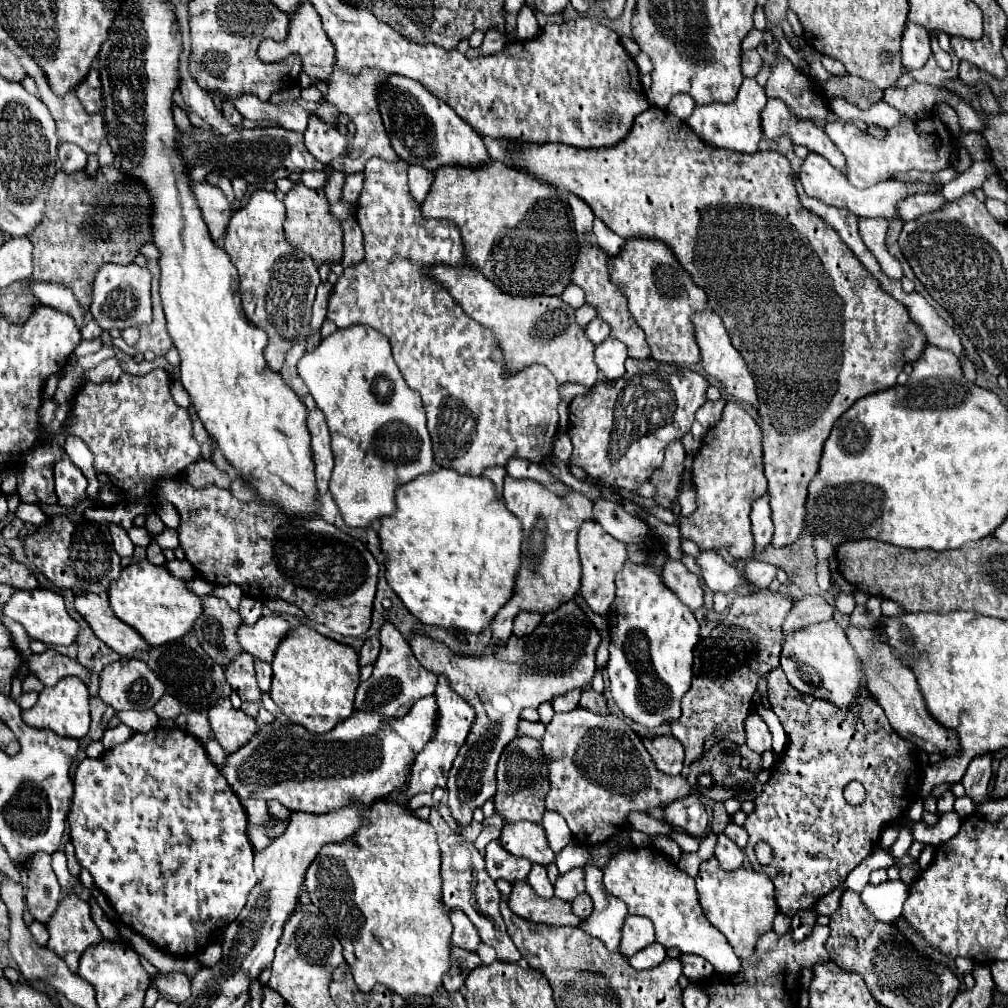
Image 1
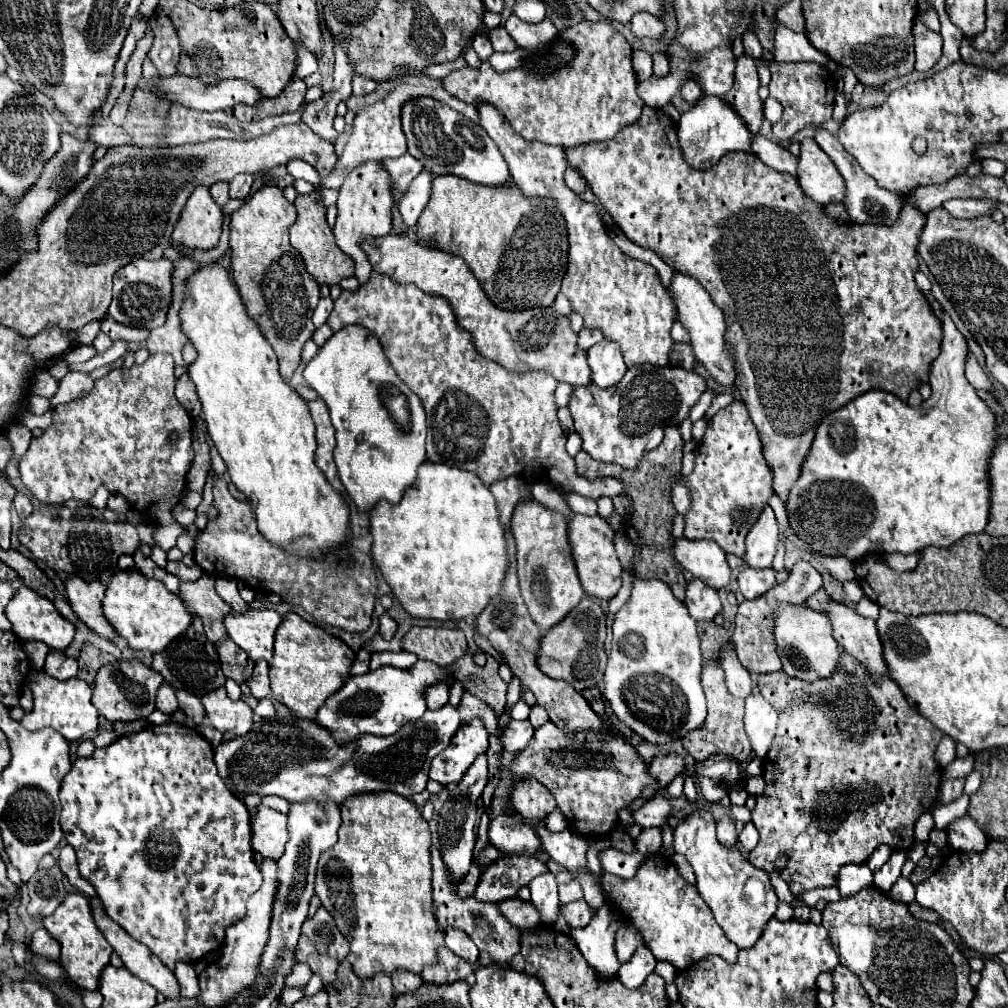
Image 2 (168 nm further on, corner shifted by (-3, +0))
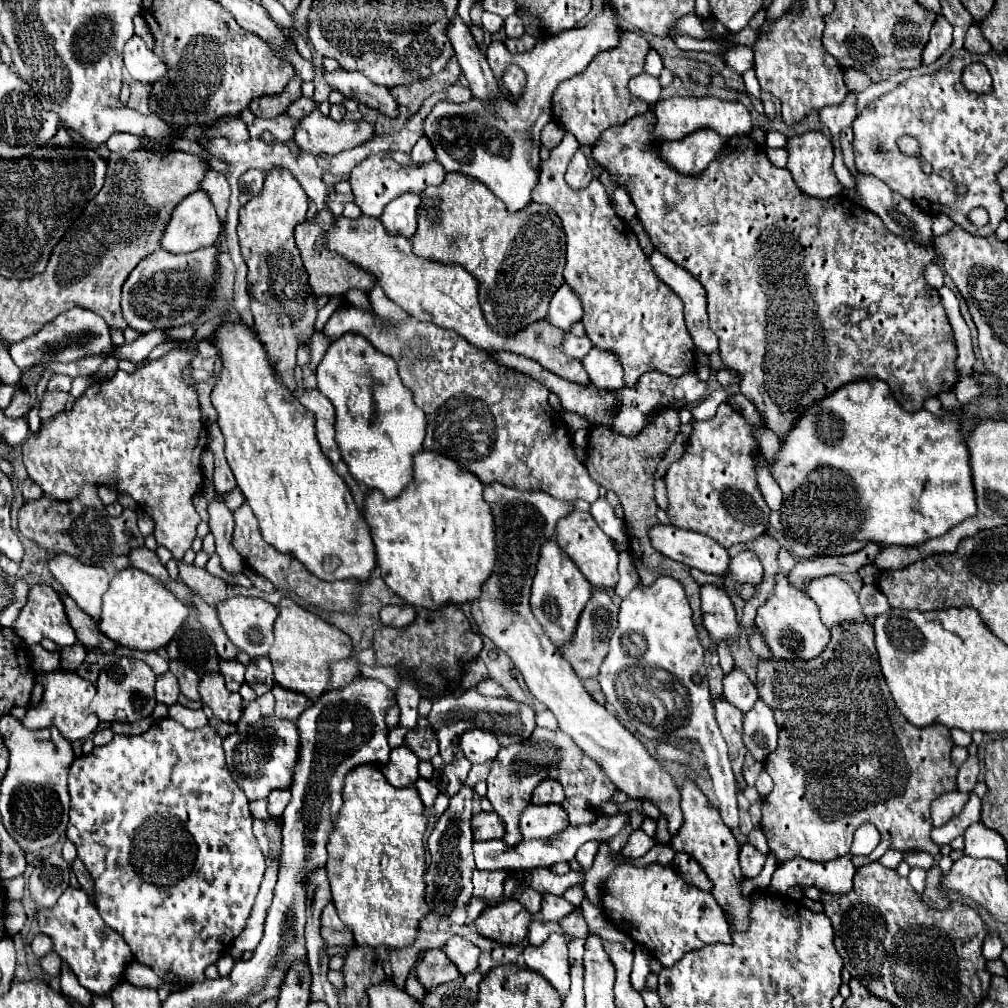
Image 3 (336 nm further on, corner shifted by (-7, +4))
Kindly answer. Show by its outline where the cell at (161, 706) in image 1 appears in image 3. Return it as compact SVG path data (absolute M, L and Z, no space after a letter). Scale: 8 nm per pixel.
M172 672L158 676L158 680L156 680L156 700L166 704L166 706L172 706L172 704L178 702L178 696L180 696L180 690L178 690L176 676Z

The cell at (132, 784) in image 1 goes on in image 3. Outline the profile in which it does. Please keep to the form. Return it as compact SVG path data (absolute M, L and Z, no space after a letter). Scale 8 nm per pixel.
M172 718L156 720L150 730L142 736L114 736L114 740L106 746L96 746L90 754L78 756L68 770L68 792L70 792L70 822L66 828L66 836L74 842L78 850L78 858L84 862L86 870L94 878L96 884L96 908L102 920L122 934L138 962L156 970L158 976L174 972L180 976L180 984L192 984L204 980L204 968L214 964L218 956L246 926L248 914L254 906L254 898L258 894L266 858L260 852L256 838L252 834L252 816L248 810L248 800L244 792L236 786L232 776L228 774L222 750L222 738L216 734L212 726L204 726L198 730L188 730Z

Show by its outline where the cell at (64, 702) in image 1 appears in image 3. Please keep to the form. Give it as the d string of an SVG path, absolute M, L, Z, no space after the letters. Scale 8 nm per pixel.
M42 672L36 674L36 682L40 682L44 686L44 696L40 700L38 706L28 708L22 724L30 730L40 730L40 728L50 728L56 726L62 736L70 742L74 740L84 740L90 738L90 734L96 732L98 728L98 718L96 714L90 710L90 702L96 694L96 688L92 682L88 682L86 678L80 678L74 672Z

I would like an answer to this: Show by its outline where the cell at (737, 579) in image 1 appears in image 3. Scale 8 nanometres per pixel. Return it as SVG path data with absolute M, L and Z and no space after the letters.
M664 524L654 526L648 534L652 546L676 562L698 568L704 574L712 576L724 576L728 570L728 552L716 540L704 534Z

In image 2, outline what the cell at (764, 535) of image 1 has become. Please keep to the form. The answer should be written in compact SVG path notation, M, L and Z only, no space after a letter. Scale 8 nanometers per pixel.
M764 506L760 520L754 524L746 538L746 554L744 562L750 568L770 568L772 558L776 554L776 542L778 542L778 522L774 516L774 510L770 506Z

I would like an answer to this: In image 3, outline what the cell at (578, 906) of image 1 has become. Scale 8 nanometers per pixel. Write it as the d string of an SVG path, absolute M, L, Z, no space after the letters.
M576 908L570 916L564 916L560 924L574 938L584 938L588 934L588 922L582 916L582 908Z

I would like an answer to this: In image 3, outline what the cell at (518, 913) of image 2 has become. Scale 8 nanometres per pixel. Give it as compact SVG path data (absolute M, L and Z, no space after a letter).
M508 900L500 906L488 906L474 922L478 934L502 944L518 944L526 938L532 914L518 902Z

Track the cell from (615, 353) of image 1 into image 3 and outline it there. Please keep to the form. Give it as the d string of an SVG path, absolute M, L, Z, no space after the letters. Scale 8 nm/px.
M592 348L586 358L582 358L584 368L588 370L590 382L602 390L620 390L624 386L624 370L620 368L618 358L610 350Z

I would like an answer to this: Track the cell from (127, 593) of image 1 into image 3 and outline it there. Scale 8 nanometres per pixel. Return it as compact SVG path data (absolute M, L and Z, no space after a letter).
M130 566L120 570L102 598L102 616L98 628L112 638L114 642L132 648L132 650L158 650L164 648L182 622L188 618L188 606L182 604L164 582L158 582L154 576Z

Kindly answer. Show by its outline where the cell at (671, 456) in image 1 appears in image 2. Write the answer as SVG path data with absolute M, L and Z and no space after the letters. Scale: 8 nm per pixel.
M676 426L664 428L662 444L658 448L646 452L640 458L638 466L632 470L594 460L588 452L578 452L574 460L576 460L576 468L578 468L580 476L586 476L586 478L612 476L624 484L622 496L630 498L630 502L632 502L632 512L626 516L626 534L628 534L630 542L634 544L634 574L636 574L636 578L642 578L642 580L658 578L672 588L672 592L678 600L684 602L686 600L684 570L672 558L672 552L670 552L672 538L674 538L672 536L672 520L676 516L676 510L670 502L670 488L682 468L682 436L680 436L678 428Z

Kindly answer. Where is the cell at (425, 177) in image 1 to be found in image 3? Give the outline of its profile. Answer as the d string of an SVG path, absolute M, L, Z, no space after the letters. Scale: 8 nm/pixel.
M402 194L400 198L392 200L380 220L384 228L392 234L402 234L410 238L416 232L416 214L420 206L420 194Z

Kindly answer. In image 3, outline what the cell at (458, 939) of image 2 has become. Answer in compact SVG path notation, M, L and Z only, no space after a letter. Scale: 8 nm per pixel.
M452 936L446 946L444 946L446 956L458 966L458 970L462 974L474 972L478 968L478 956L480 956L480 948L472 946L472 942L468 942L466 938L460 936Z

